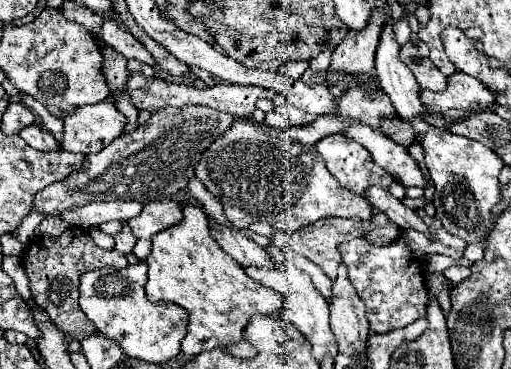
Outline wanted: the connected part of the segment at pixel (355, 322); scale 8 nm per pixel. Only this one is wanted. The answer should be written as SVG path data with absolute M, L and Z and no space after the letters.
M345 263L339 265L339 277L333 283L331 329L341 353L361 353L367 347L369 321L365 317L365 305L347 279Z

